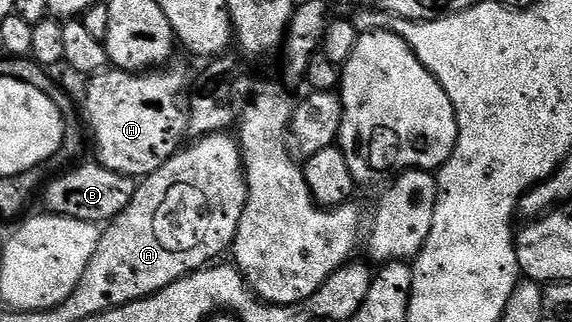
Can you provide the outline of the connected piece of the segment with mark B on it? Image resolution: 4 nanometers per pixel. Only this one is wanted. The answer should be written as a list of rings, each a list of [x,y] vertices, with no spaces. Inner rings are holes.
[[[91,160],[85,166],[73,165],[73,170],[60,174],[52,183],[45,185],[42,190],[47,213],[57,214],[63,218],[77,218],[97,224],[107,224],[123,212],[134,200],[137,179],[114,172],[101,166],[99,161]],[[48,186],[48,187],[47,187]]]

